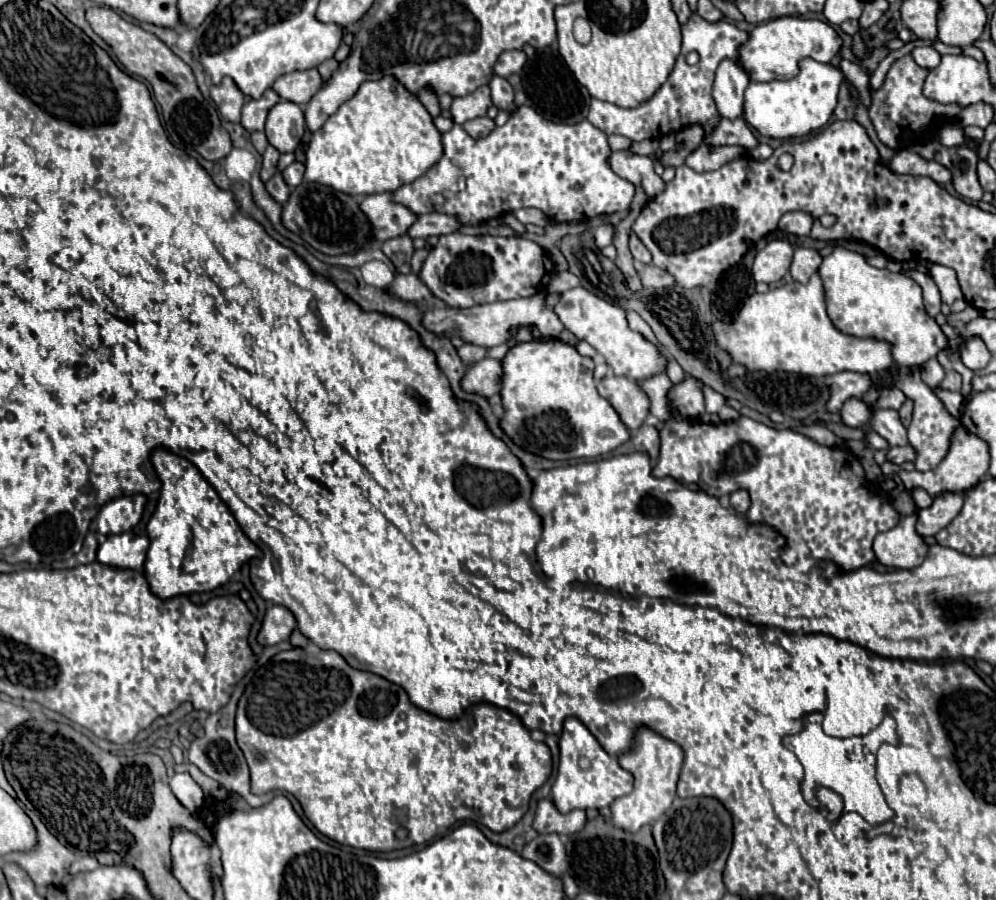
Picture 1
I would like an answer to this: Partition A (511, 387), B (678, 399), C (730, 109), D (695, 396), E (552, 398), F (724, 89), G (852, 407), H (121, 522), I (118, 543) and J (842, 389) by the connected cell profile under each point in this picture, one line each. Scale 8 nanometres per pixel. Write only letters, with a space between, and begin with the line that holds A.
A E
B D
C F
G
H
I
J

